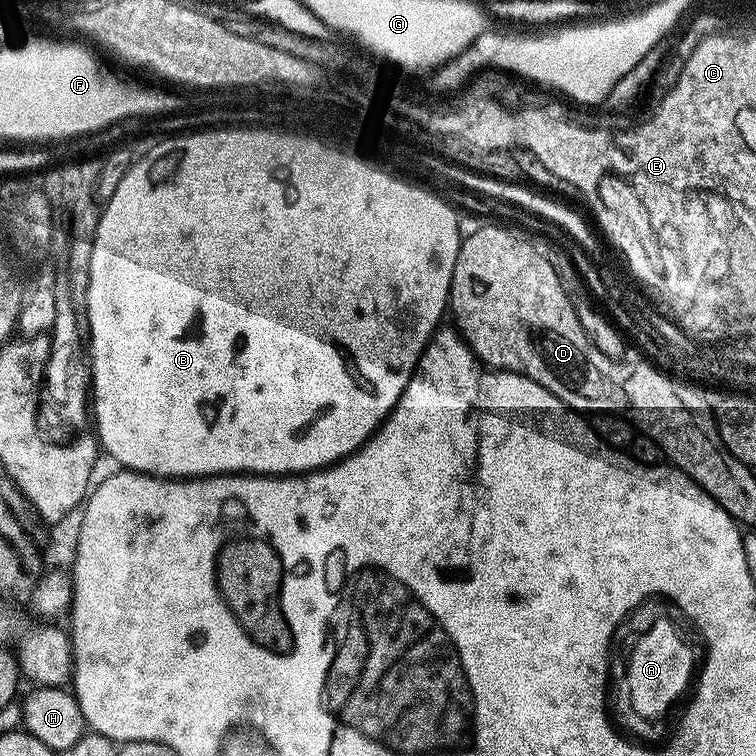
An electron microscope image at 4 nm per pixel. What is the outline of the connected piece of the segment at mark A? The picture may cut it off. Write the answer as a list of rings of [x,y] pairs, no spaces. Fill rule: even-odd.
[[[671,615],[660,616],[624,653],[610,664],[610,708],[617,725],[640,742],[660,742],[670,728],[674,701],[682,700],[692,684],[692,636],[675,628]]]

